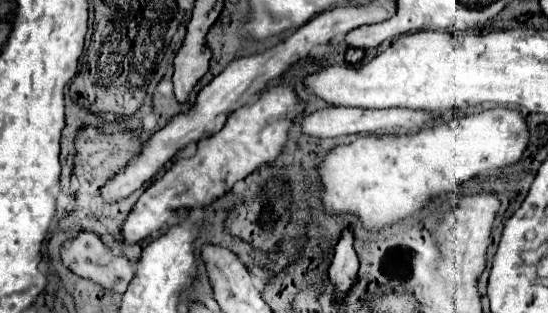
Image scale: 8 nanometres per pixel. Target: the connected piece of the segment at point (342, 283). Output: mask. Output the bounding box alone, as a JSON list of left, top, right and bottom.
[329,227,359,295]

